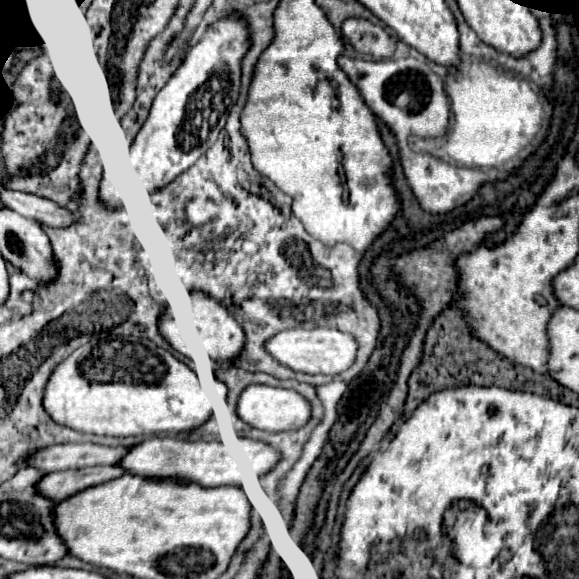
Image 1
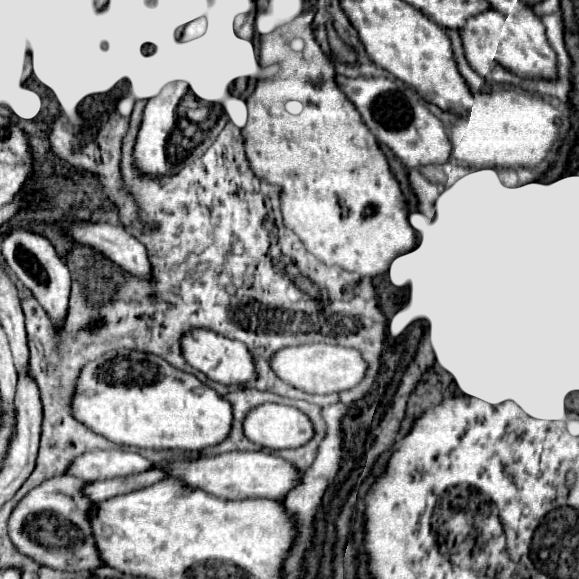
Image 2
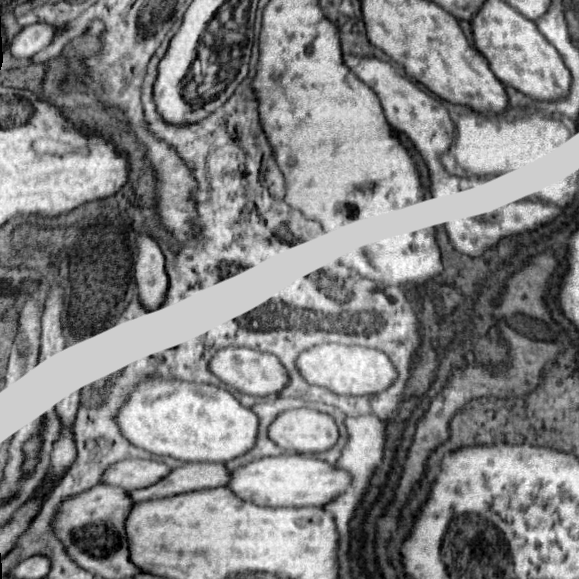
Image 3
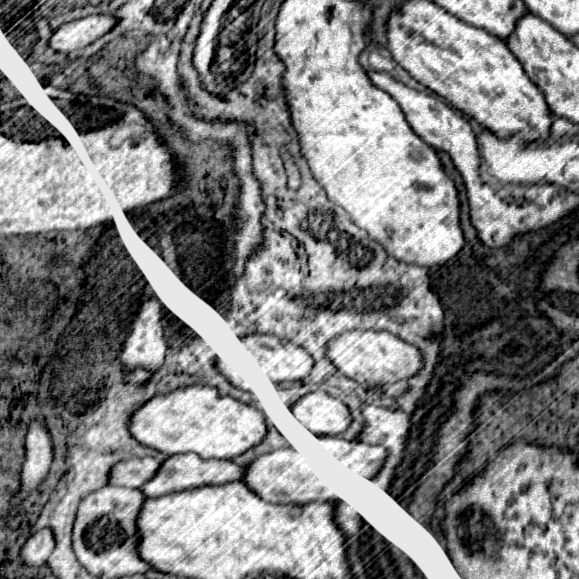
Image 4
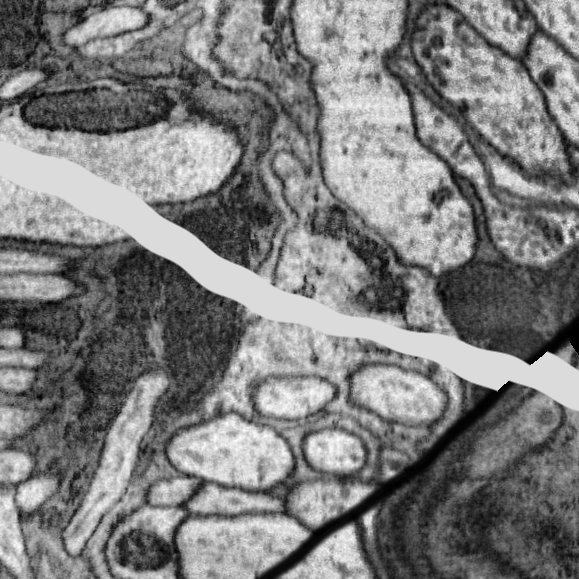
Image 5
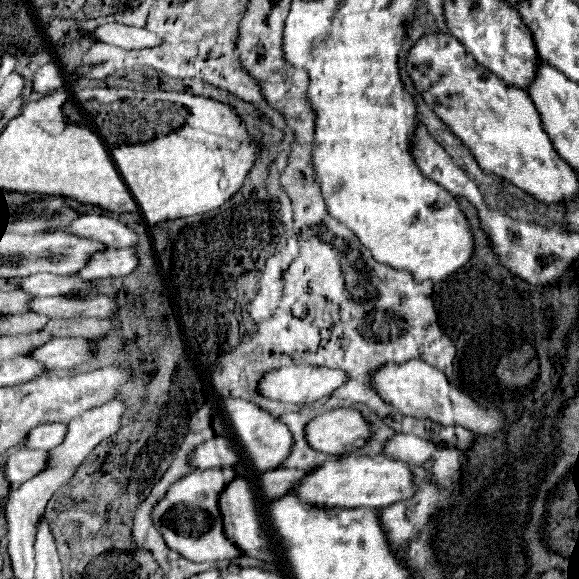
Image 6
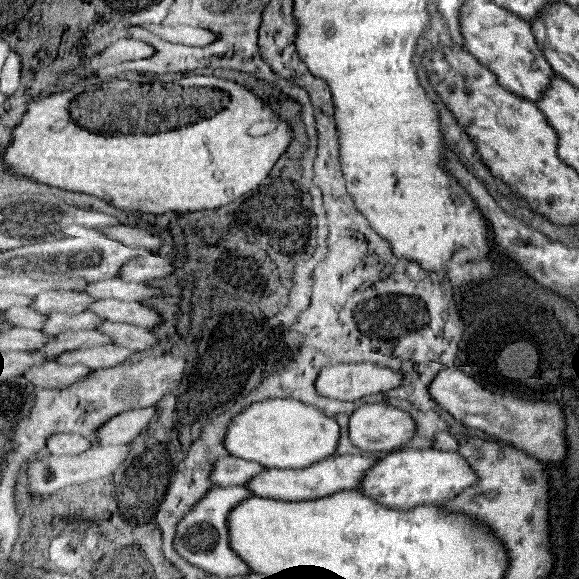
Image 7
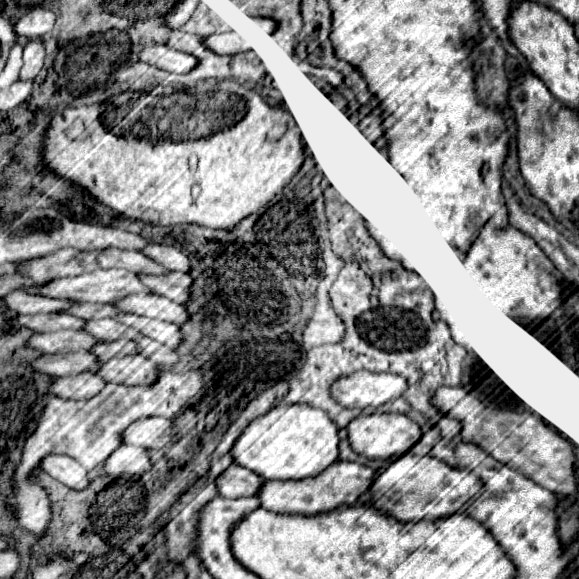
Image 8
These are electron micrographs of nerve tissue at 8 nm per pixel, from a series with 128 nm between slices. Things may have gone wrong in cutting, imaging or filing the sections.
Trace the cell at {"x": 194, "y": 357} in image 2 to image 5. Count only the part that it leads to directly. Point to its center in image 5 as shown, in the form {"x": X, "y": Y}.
{"x": 284, "y": 398}

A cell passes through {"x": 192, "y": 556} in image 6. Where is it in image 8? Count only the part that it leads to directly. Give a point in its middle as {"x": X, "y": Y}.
{"x": 214, "y": 524}

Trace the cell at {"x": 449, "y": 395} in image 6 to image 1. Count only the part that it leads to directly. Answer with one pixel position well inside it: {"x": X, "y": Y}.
{"x": 320, "y": 351}

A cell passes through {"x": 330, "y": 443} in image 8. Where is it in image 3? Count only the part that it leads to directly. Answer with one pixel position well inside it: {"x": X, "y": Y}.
{"x": 195, "y": 423}

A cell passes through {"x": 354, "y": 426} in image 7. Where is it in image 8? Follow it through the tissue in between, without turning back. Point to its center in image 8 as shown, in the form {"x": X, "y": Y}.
{"x": 379, "y": 437}

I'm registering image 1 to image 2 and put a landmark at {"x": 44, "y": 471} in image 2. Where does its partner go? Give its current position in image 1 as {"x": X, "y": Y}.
{"x": 35, "y": 466}

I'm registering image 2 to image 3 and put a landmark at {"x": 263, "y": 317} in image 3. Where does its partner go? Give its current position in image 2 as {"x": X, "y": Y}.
{"x": 253, "y": 314}

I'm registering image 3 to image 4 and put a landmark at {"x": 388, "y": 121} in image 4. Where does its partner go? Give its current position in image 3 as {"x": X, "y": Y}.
{"x": 373, "y": 116}

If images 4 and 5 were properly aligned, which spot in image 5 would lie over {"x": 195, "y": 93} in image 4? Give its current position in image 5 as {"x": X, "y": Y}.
{"x": 198, "y": 87}

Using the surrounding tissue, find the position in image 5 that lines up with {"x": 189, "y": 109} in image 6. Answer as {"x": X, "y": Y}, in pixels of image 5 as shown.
{"x": 210, "y": 90}

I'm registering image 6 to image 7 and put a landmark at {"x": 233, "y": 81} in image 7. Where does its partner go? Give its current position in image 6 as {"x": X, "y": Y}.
{"x": 232, "y": 88}

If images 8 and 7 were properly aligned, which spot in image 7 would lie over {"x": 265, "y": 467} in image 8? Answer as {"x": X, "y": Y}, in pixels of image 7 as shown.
{"x": 282, "y": 461}

